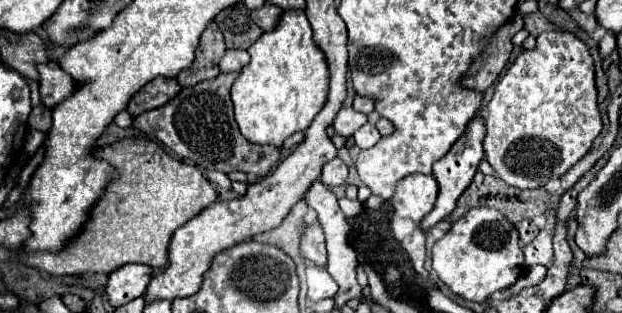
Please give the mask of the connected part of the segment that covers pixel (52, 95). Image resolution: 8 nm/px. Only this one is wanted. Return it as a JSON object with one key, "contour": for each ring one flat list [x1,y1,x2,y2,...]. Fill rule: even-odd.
{"contour":[[54,61,40,63,40,65,36,65,36,69,40,73,40,79,38,79,40,99,46,107,58,105,72,93,74,81,62,69,58,69,58,65]]}

